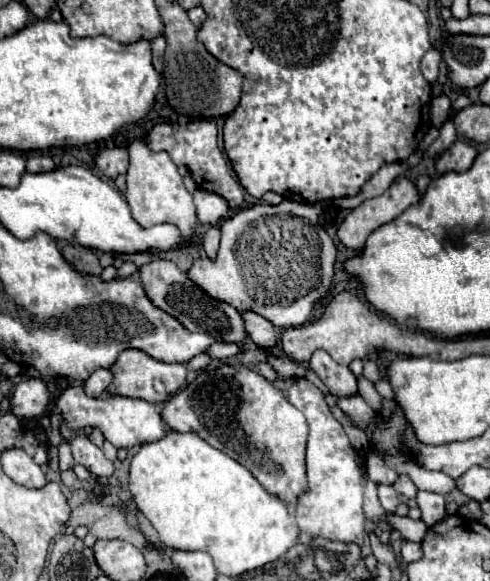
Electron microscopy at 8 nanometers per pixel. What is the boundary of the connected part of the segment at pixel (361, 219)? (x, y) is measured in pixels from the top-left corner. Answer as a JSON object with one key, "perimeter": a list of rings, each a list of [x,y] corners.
{"perimeter":[[[397,177],[397,179],[393,181],[393,185],[387,189],[385,195],[379,195],[379,197],[367,199],[367,201],[363,201],[359,207],[355,207],[355,209],[345,217],[345,221],[343,221],[343,225],[339,227],[337,235],[339,235],[341,243],[343,243],[347,249],[361,251],[361,249],[365,247],[367,237],[369,237],[375,229],[379,229],[381,225],[393,221],[393,219],[399,217],[407,207],[417,205],[419,201],[421,201],[421,195],[419,195],[415,183],[413,183],[411,179],[407,179],[407,177]]]}

